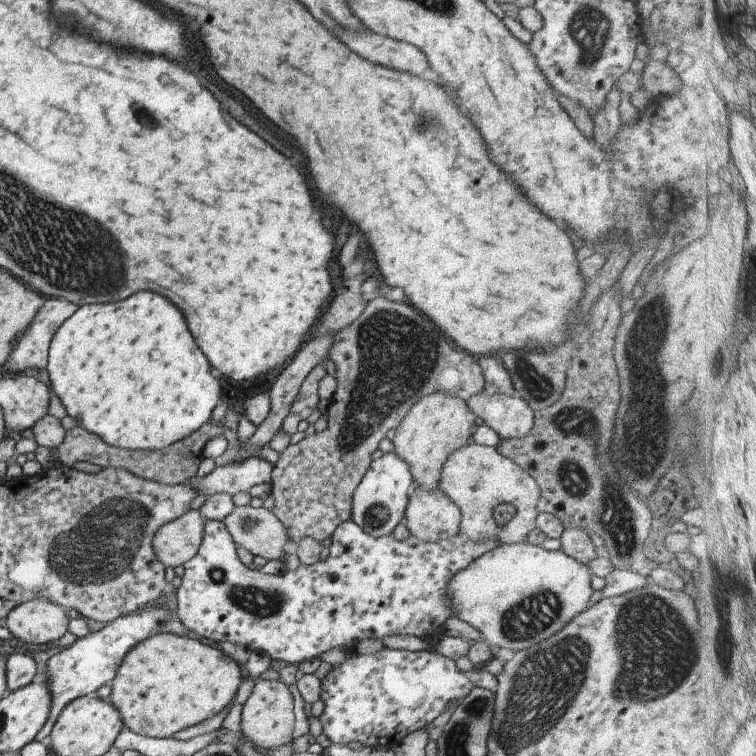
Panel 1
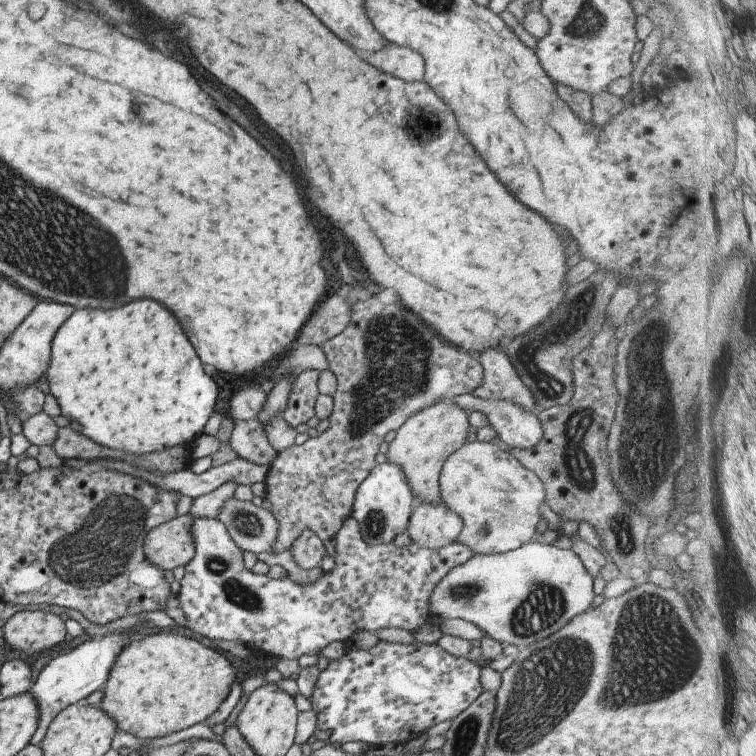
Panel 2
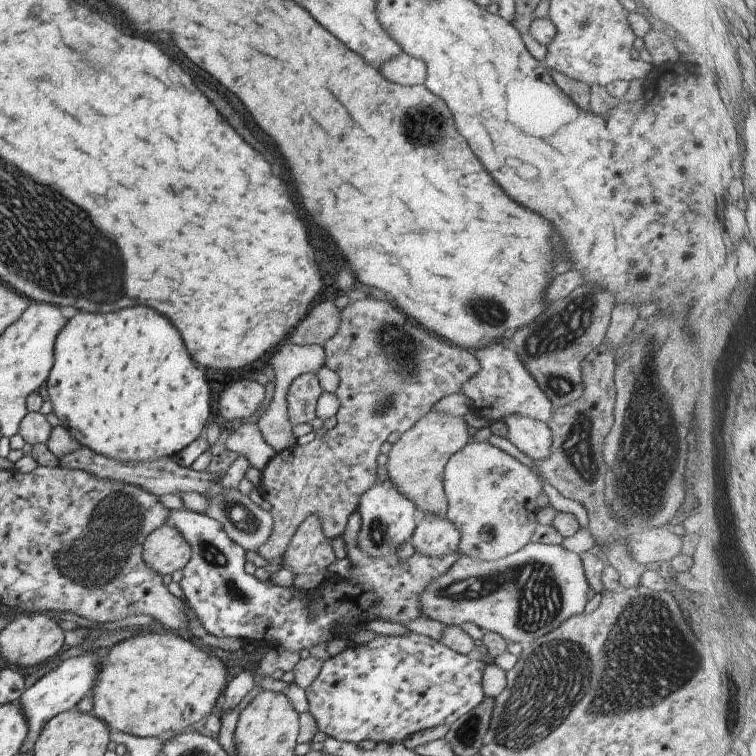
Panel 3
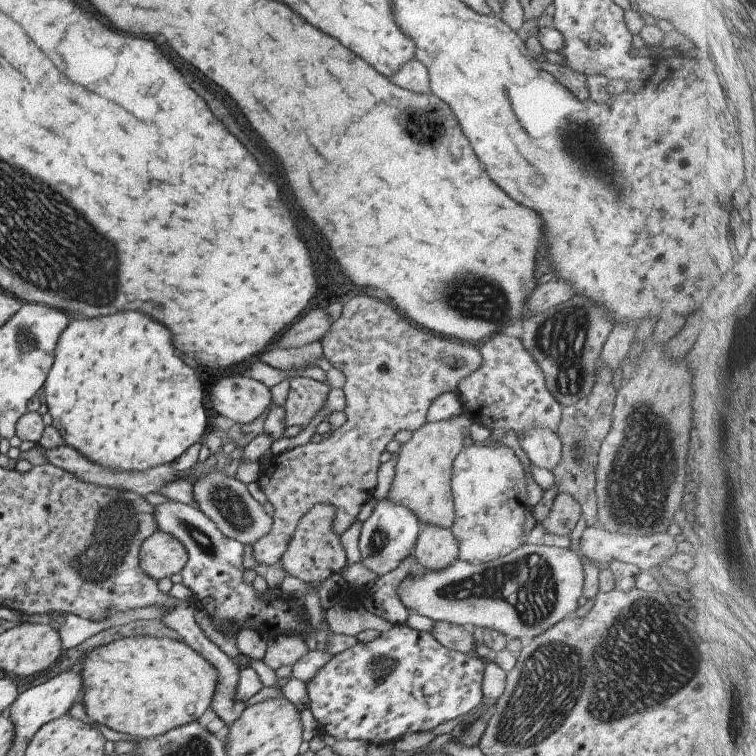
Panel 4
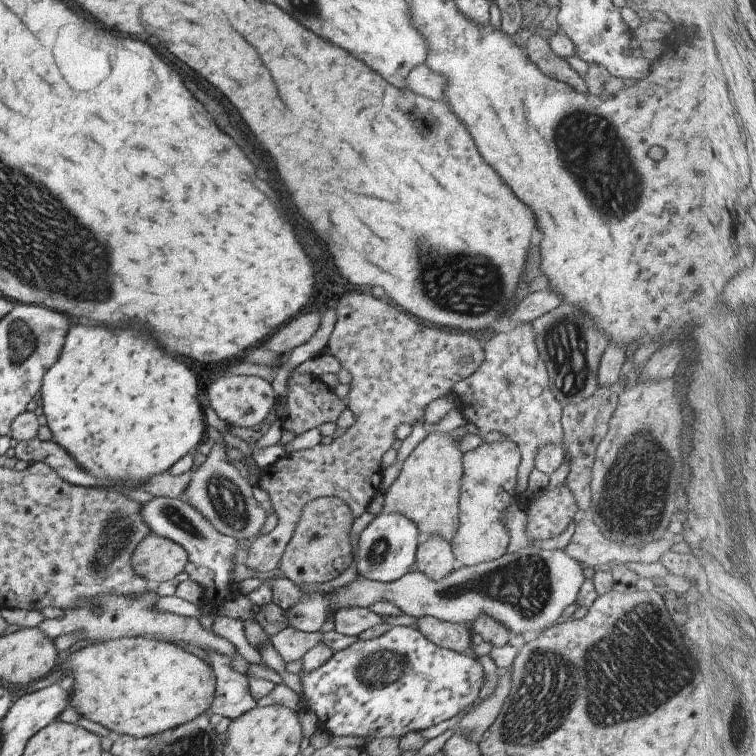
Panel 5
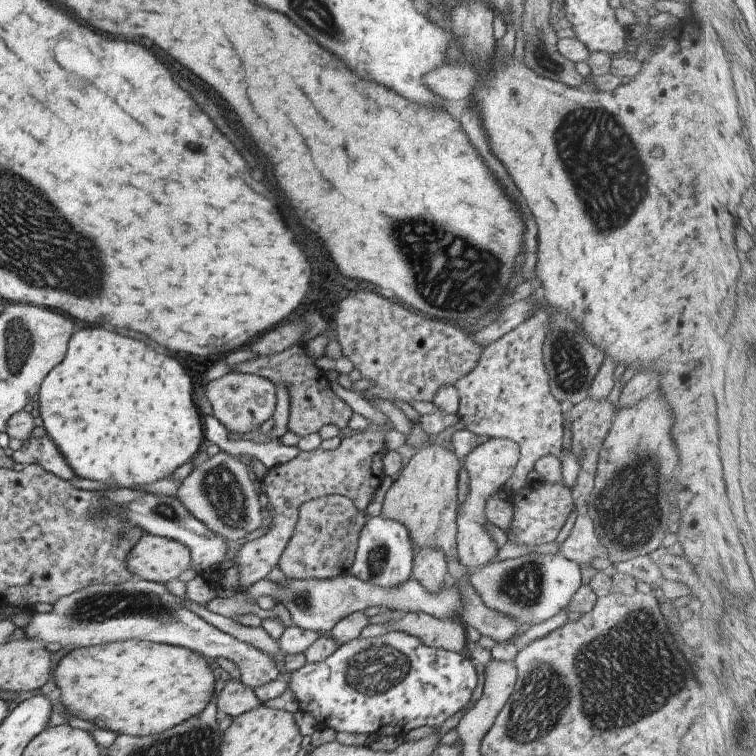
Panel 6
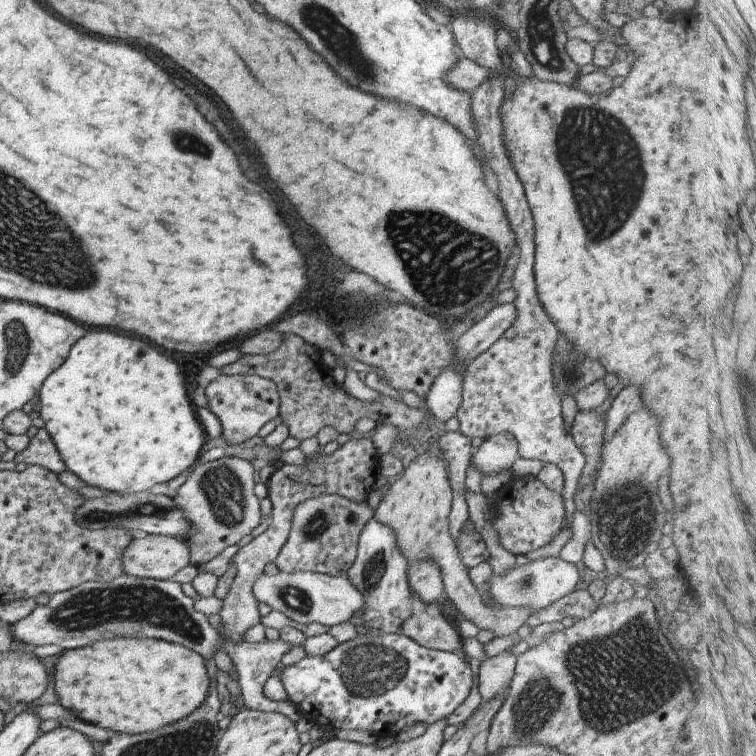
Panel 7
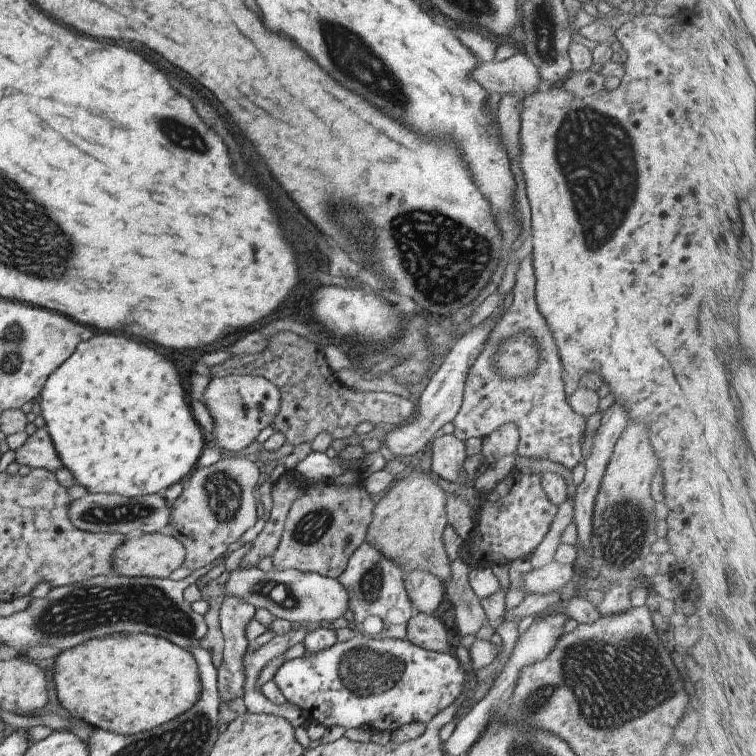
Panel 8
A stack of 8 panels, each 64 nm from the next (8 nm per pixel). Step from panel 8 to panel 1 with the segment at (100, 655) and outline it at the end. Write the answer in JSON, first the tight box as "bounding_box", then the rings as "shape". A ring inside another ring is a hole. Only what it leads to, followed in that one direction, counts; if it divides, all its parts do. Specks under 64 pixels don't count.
{"bounding_box":[108,632,242,739],"shape":[[[160,632],[132,648],[124,658],[112,681],[113,690],[108,701],[118,708],[125,727],[146,737],[166,739],[187,727],[208,722],[236,701],[236,692],[242,683],[238,662],[223,653],[219,647],[212,648],[187,636]]]}

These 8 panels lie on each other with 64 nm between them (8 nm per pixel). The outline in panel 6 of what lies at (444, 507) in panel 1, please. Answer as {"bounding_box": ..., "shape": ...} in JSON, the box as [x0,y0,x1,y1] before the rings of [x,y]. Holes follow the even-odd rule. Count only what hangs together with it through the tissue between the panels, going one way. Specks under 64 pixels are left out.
{"bounding_box":[411,548,448,592],"shape":[[[424,548],[414,554],[411,577],[418,580],[426,592],[438,592],[448,579],[448,560],[438,548]]]}

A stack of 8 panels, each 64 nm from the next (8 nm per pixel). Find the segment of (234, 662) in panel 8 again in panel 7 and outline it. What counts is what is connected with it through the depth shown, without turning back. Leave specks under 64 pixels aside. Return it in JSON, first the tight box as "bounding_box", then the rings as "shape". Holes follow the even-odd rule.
{"bounding_box":[218,438,381,643],"shape":[[[371,438],[348,440],[338,450],[327,456],[317,451],[306,456],[302,465],[284,464],[276,469],[268,480],[268,498],[272,502],[272,522],[265,532],[256,536],[232,558],[238,571],[231,585],[230,592],[222,599],[224,606],[218,616],[224,623],[225,635],[236,643],[243,641],[243,633],[261,622],[259,603],[253,594],[254,584],[264,574],[264,568],[276,561],[282,548],[286,545],[291,532],[294,510],[306,500],[321,495],[339,495],[352,501],[364,503],[375,486],[381,469],[381,458]]]}

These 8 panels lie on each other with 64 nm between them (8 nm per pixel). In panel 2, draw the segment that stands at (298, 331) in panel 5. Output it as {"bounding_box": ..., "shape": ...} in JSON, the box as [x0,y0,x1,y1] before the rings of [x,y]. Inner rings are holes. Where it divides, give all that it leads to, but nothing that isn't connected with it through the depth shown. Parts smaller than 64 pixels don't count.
{"bounding_box":[296,296,352,346],"shape":[[[330,296],[310,318],[308,328],[302,328],[296,341],[308,345],[322,346],[327,340],[342,332],[350,322],[352,306],[342,296]]]}

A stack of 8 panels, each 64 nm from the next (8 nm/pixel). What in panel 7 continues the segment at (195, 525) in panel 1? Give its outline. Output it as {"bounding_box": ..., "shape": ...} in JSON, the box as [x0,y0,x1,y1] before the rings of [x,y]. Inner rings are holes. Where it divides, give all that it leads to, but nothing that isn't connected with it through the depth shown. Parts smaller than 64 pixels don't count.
{"bounding_box":[121,535,191,580],"shape":[[[150,535],[136,538],[125,549],[121,557],[125,575],[140,579],[172,580],[177,572],[191,562],[191,550],[187,545],[169,535]]]}

